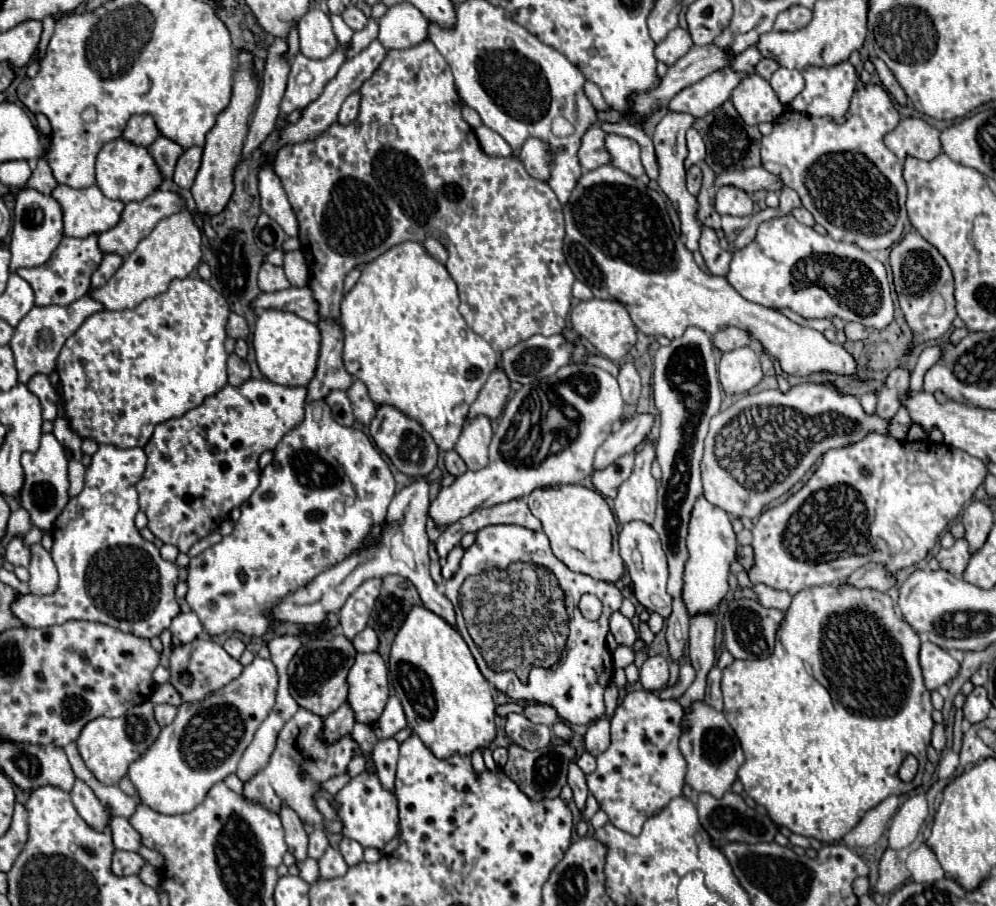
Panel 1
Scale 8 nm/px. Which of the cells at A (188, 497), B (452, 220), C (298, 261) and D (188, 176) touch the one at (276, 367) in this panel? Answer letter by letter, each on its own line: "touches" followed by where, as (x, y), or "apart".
A: touches (284, 385)
B: touches (318, 353)
C: apart
D: apart

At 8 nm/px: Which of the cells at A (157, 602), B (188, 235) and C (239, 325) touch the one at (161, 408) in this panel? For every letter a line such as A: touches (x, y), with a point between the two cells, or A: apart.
A: touches (121, 447)
B: touches (149, 297)
C: touches (226, 324)

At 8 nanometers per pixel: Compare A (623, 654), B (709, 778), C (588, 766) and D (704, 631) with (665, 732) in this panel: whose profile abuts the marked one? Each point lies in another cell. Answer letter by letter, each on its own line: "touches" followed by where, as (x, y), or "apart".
A: apart
B: touches (681, 751)
C: touches (596, 767)
D: touches (681, 706)

